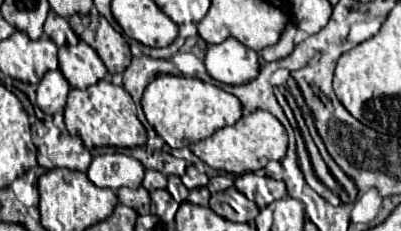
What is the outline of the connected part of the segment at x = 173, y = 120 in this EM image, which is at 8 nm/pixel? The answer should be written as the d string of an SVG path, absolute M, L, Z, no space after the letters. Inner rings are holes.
M159 74L145 88L141 106L147 122L171 148L183 148L193 142L205 140L215 130L233 126L241 118L241 102L233 94L227 94L225 90L207 84L199 78L175 74Z

